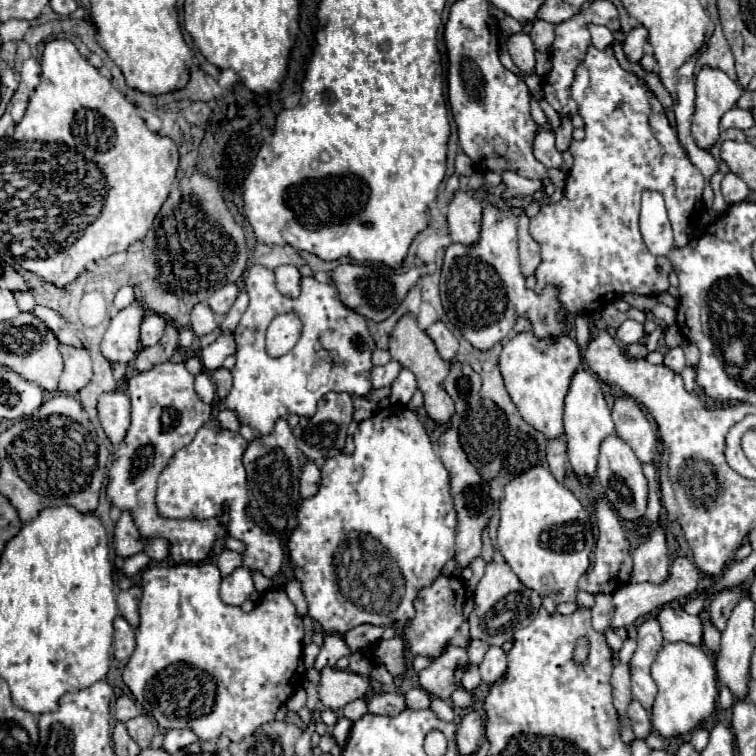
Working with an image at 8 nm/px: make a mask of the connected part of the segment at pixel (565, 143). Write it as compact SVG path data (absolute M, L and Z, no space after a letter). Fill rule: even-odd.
M562 118L562 126L556 130L556 148L560 152L568 150L570 142L572 142L572 130L574 130L572 122L568 118Z

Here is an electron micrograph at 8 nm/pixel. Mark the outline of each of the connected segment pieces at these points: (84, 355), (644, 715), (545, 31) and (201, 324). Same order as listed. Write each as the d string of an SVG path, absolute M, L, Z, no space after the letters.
M60 344L60 354L64 358L64 372L60 376L60 392L78 392L92 378L92 362L86 348L72 348Z
M632 700L630 708L628 708L628 718L632 722L632 730L634 730L634 736L638 740L646 740L646 736L652 732L652 724L650 724L650 718L648 718L648 712L642 708L642 704L638 700Z
M536 20L532 26L532 32L530 32L530 38L538 52L550 52L550 46L554 40L554 26L550 22Z
M200 302L194 306L192 310L192 330L196 336L204 336L210 334L218 328L218 318L216 314L210 310L210 306L206 302Z

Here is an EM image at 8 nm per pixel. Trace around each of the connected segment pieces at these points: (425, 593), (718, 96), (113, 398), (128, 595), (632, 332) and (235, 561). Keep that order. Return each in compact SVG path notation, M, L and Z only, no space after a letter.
M438 576L436 582L428 588L422 588L414 600L416 604L416 616L408 622L404 628L404 640L406 648L412 656L428 656L438 658L446 652L446 648L452 646L466 646L470 642L468 636L468 620L462 614L466 602L466 586L460 578L452 576Z
M702 68L696 78L696 112L692 138L702 150L712 150L720 138L720 118L738 102L742 90L724 72Z
M120 390L100 396L98 416L106 436L116 448L130 428L130 398Z
M134 586L130 590L122 590L118 594L118 608L120 608L120 614L128 620L130 626L138 628L140 624L140 616L138 616L138 602L140 602L140 596L142 596L142 588L140 586Z
M626 320L620 328L618 328L618 340L628 346L628 344L636 344L646 336L644 332L644 324L636 322L636 320Z
M222 550L220 558L218 558L218 570L220 570L220 574L228 576L238 566L242 566L242 556L238 552L234 552L234 550Z

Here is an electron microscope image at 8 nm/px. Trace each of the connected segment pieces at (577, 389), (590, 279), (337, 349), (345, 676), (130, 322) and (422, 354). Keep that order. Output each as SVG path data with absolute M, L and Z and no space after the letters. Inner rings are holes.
M578 370L572 378L566 406L564 406L564 430L566 430L566 444L568 444L568 460L570 468L580 480L580 484L590 484L596 476L596 464L598 464L598 450L604 440L604 436L614 434L614 424L610 418L610 408L606 404L602 384L596 378L596 374L588 370Z
M588 48L570 88L580 116L586 122L586 138L574 140L570 146L574 166L566 180L564 198L556 204L542 206L530 220L530 234L542 250L534 292L540 294L544 286L556 284L560 288L560 300L570 314L602 312L602 308L620 294L658 296L670 288L670 260L654 258L638 228L640 196L644 190L656 190L664 196L676 246L690 242L704 206L704 178L696 166L692 166L692 186L674 186L672 178L666 174L660 144L648 124L650 102L644 112L622 110L622 86L626 86L626 76L632 74L618 64L612 48Z
M252 266L244 284L250 304L236 328L238 350L236 366L232 368L234 384L222 402L226 408L234 410L246 426L252 426L252 430L266 436L268 432L272 432L278 418L288 418L290 414L312 418L318 400L326 396L330 390L348 392L350 396L370 394L374 344L358 342L358 328L368 328L368 322L364 316L352 312L348 306L340 302L334 286L320 284L316 278L302 278L300 298L286 298L276 288L274 272L266 270L264 266ZM286 312L296 312L302 318L302 336L288 354L280 358L270 358L264 350L266 328L272 318ZM320 358L328 360L332 364L332 370L328 382L312 392L310 376L314 362Z
M326 666L320 674L322 676L318 684L318 694L322 704L330 710L340 710L358 698L370 698L374 692L370 678L364 678L350 670L334 670Z
M134 300L128 308L120 310L102 342L100 342L100 352L108 362L132 362L136 358L136 352L140 350L140 322L146 314L146 306Z
M412 314L402 316L400 322L396 324L396 328L392 330L392 334L390 334L390 354L396 362L400 362L410 372L414 372L414 376L418 378L418 388L424 394L424 408L426 408L428 416L438 424L448 422L454 414L454 402L444 390L444 378L448 376L450 366L440 358L440 354L438 354L434 342L430 340L430 336L424 330L418 328Z

